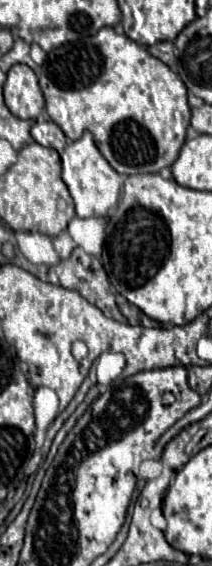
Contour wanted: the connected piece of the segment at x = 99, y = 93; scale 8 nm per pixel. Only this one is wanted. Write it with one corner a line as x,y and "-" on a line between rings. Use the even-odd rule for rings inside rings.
103,27
95,37
65,43
51,51
39,69
39,85
45,95
45,109
53,123
57,123
73,141
79,139
83,131
91,131
101,155
121,175
157,173
163,167
171,167
185,143
185,131
191,119
185,85
163,61
151,57
145,47
127,35
119,35
113,27

